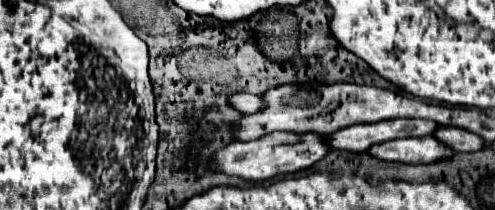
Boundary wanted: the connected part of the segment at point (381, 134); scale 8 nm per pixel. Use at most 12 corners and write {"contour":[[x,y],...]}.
{"contour":[[390,119],[326,135],[332,149],[368,151],[398,137],[426,137],[436,121]]}

